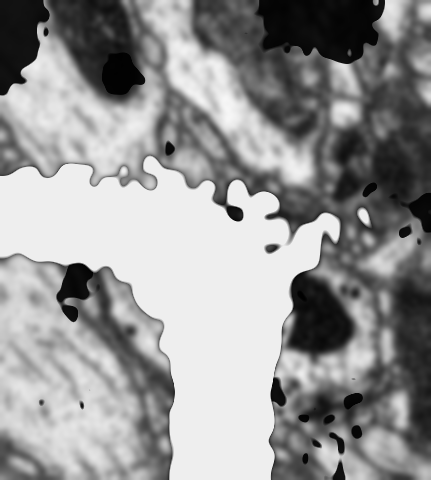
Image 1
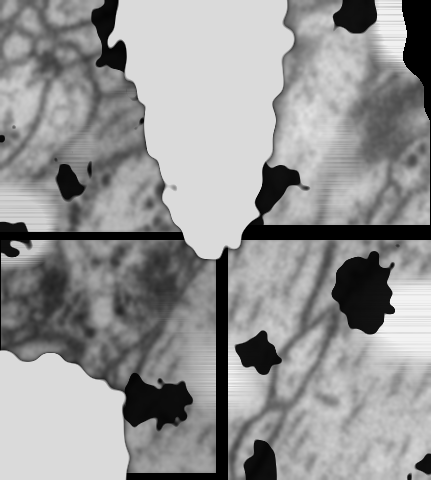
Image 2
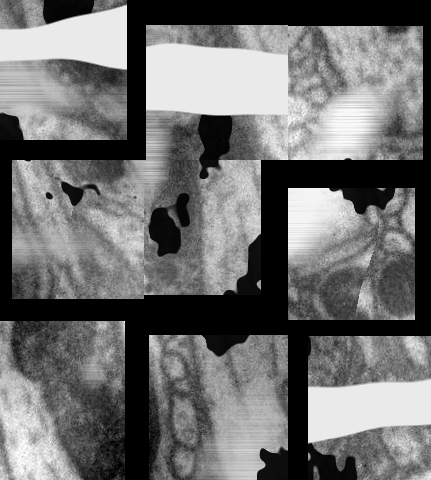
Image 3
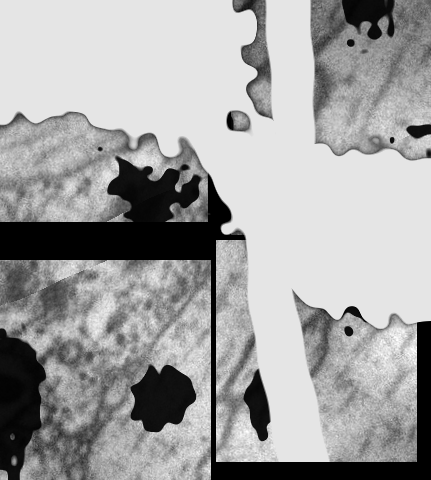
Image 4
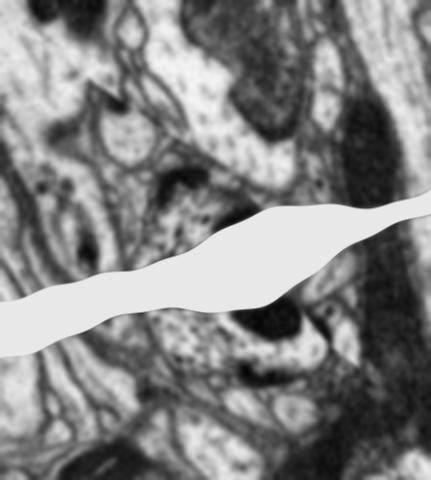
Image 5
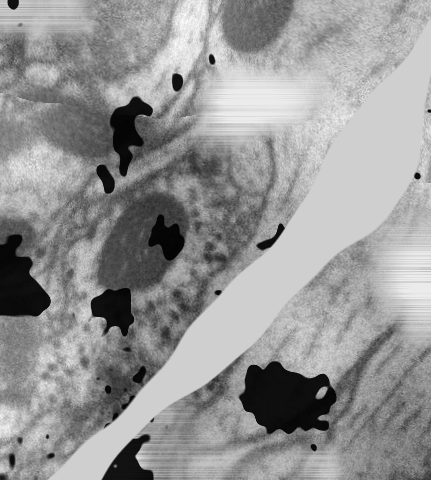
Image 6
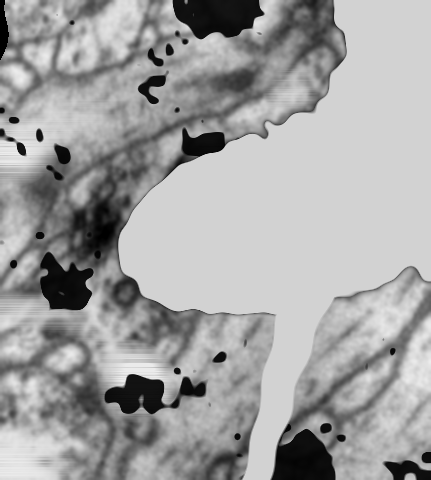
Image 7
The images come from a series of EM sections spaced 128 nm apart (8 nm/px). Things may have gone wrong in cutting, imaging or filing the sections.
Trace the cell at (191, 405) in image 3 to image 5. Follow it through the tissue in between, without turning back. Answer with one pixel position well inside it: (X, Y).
(327, 61)

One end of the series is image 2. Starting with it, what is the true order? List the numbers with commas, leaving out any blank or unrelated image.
2, 4, 7, 6, 1, 5, 3

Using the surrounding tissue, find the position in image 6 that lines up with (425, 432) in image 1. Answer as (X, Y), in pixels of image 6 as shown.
(33, 397)

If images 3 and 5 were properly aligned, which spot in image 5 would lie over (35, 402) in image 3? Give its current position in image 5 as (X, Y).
(213, 77)

